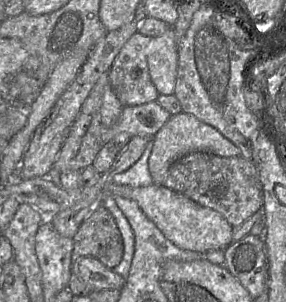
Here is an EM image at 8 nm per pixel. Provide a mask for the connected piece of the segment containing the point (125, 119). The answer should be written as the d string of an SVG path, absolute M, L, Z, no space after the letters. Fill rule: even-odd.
M157 101L142 105L124 106L117 122L102 130L102 146L120 133L131 136L155 136L171 118Z

